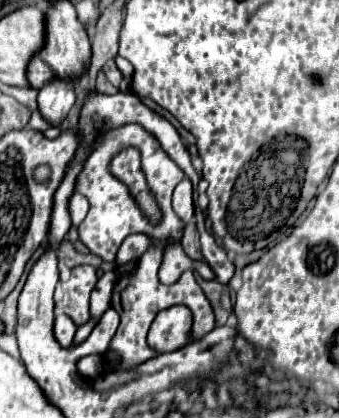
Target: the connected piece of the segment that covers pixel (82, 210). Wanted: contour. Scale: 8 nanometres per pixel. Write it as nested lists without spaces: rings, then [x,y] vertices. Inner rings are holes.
[[[73,194],[73,198],[69,200],[69,216],[71,216],[71,224],[79,226],[83,222],[83,218],[87,216],[87,208],[89,202],[85,200],[85,196],[77,196]]]

